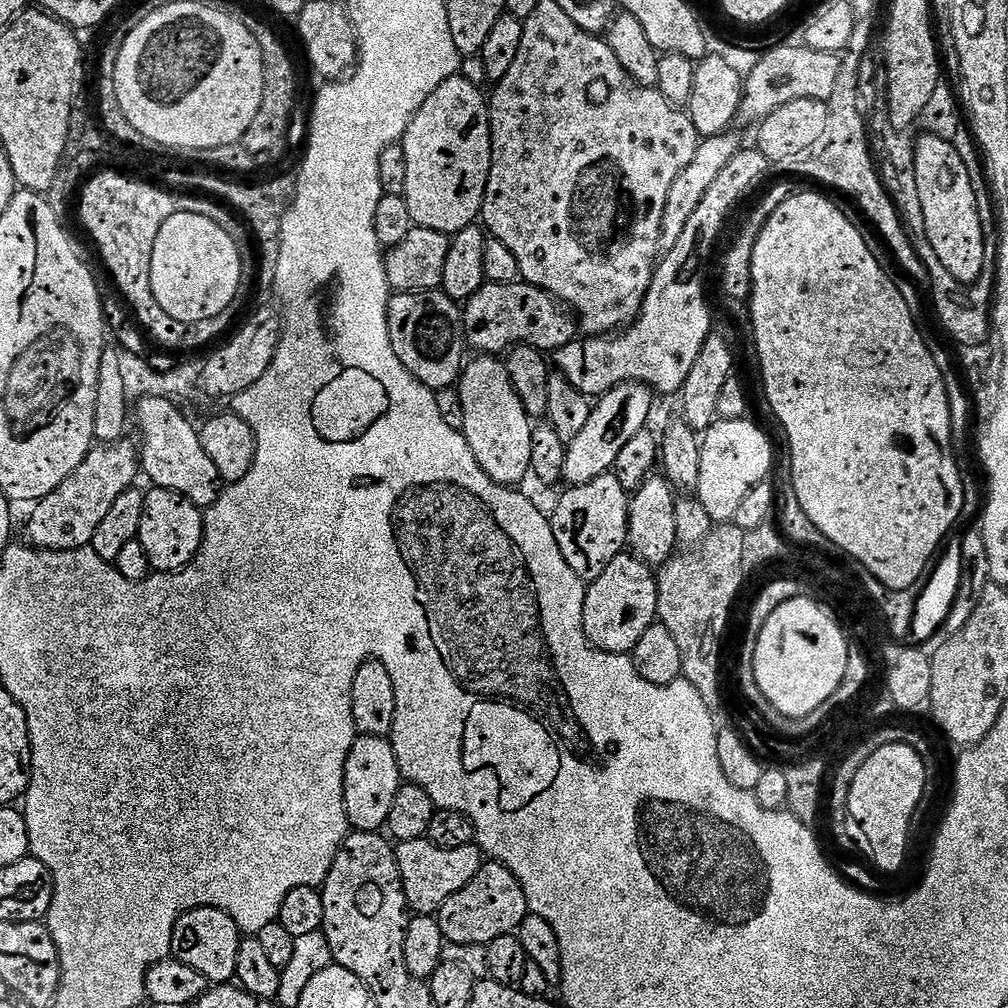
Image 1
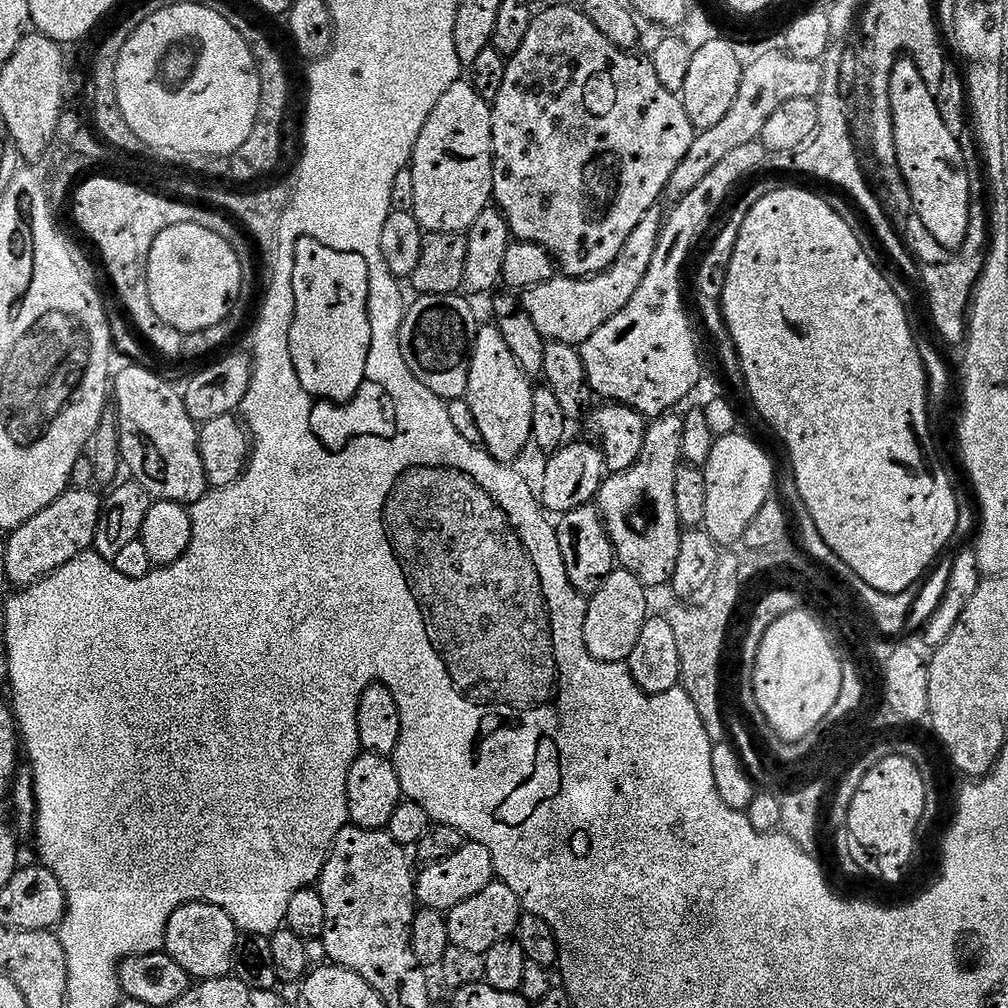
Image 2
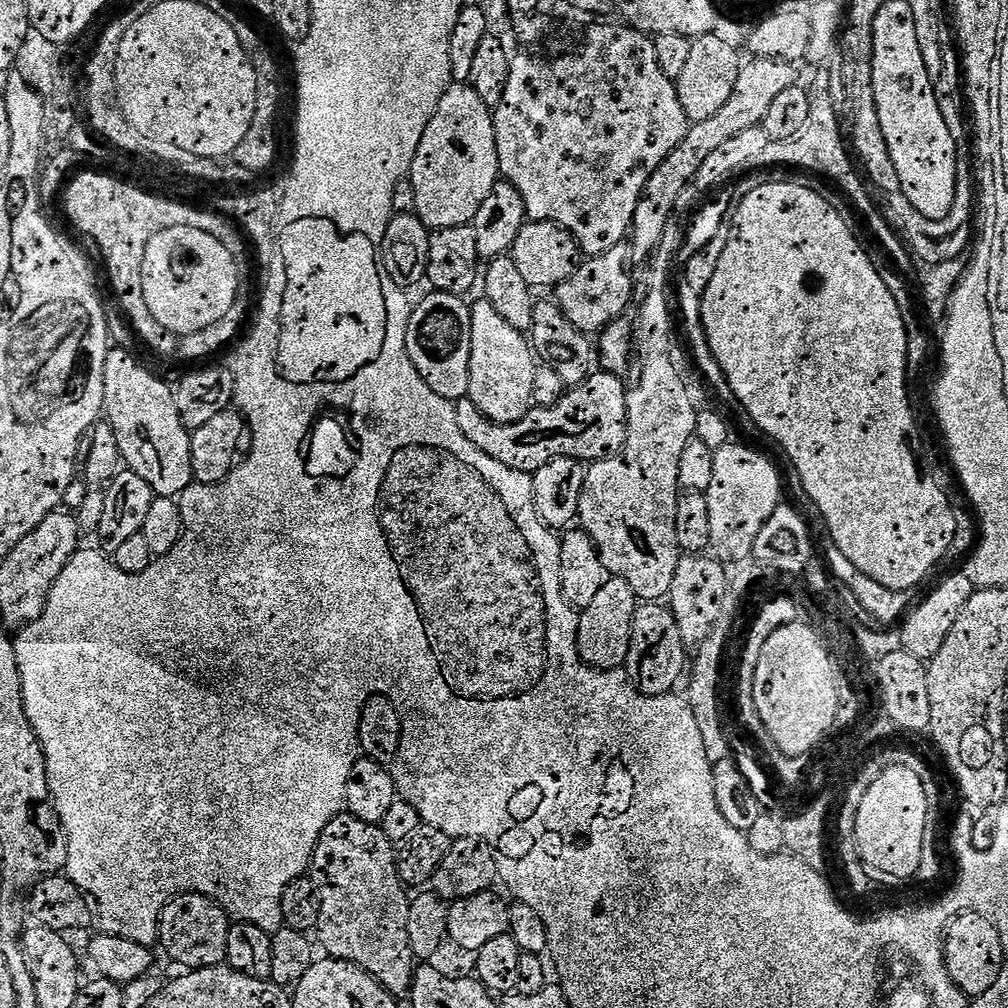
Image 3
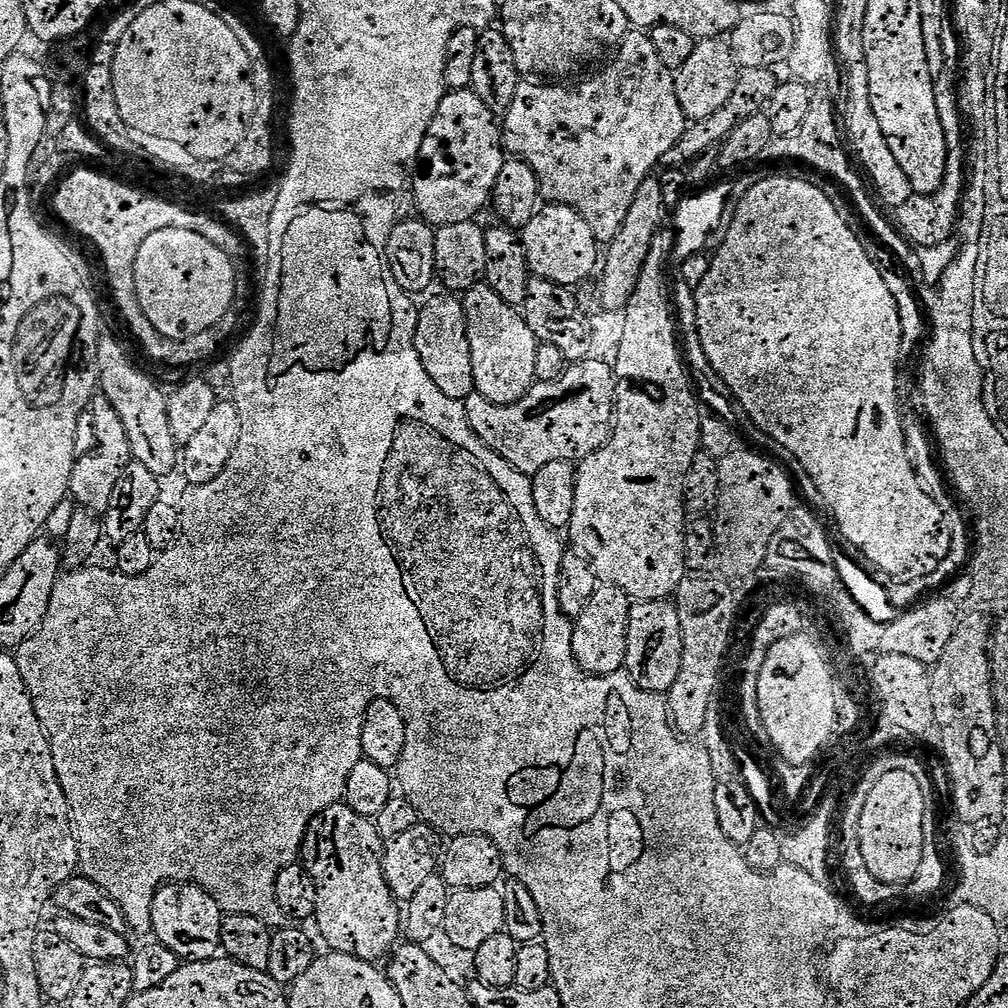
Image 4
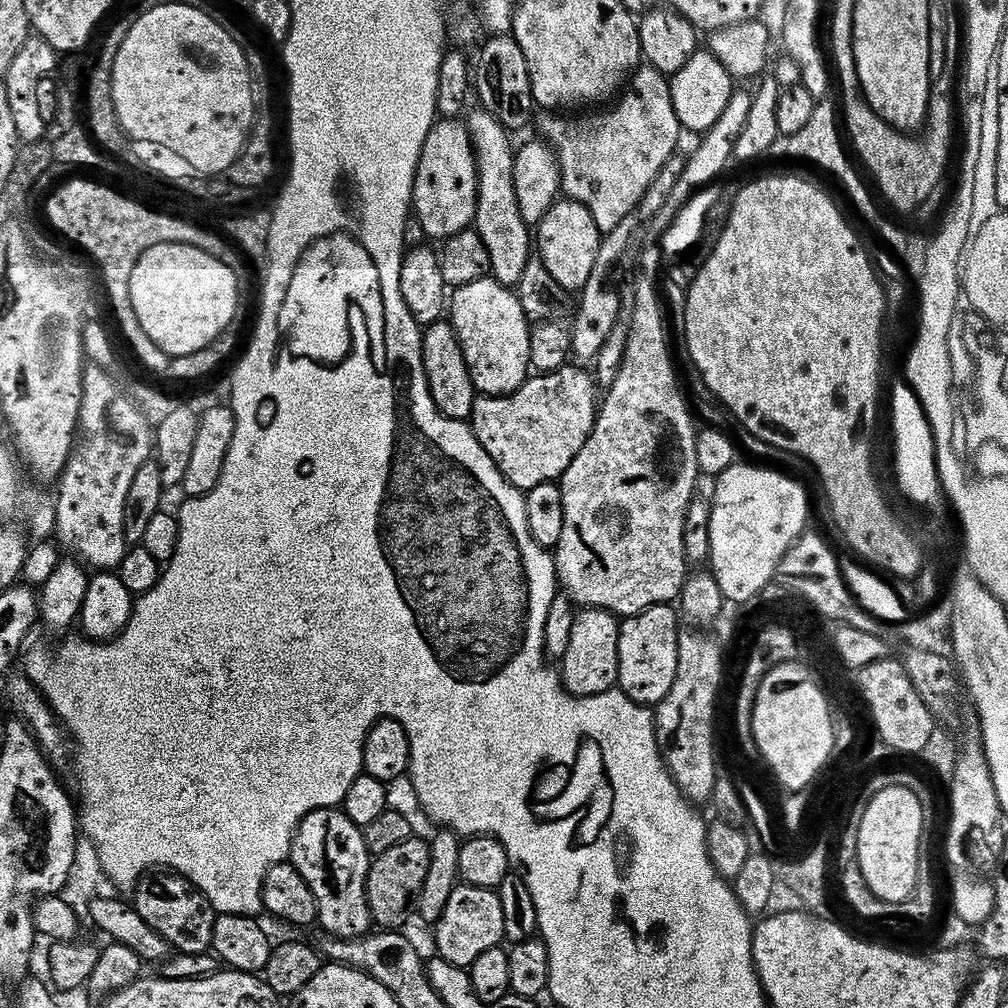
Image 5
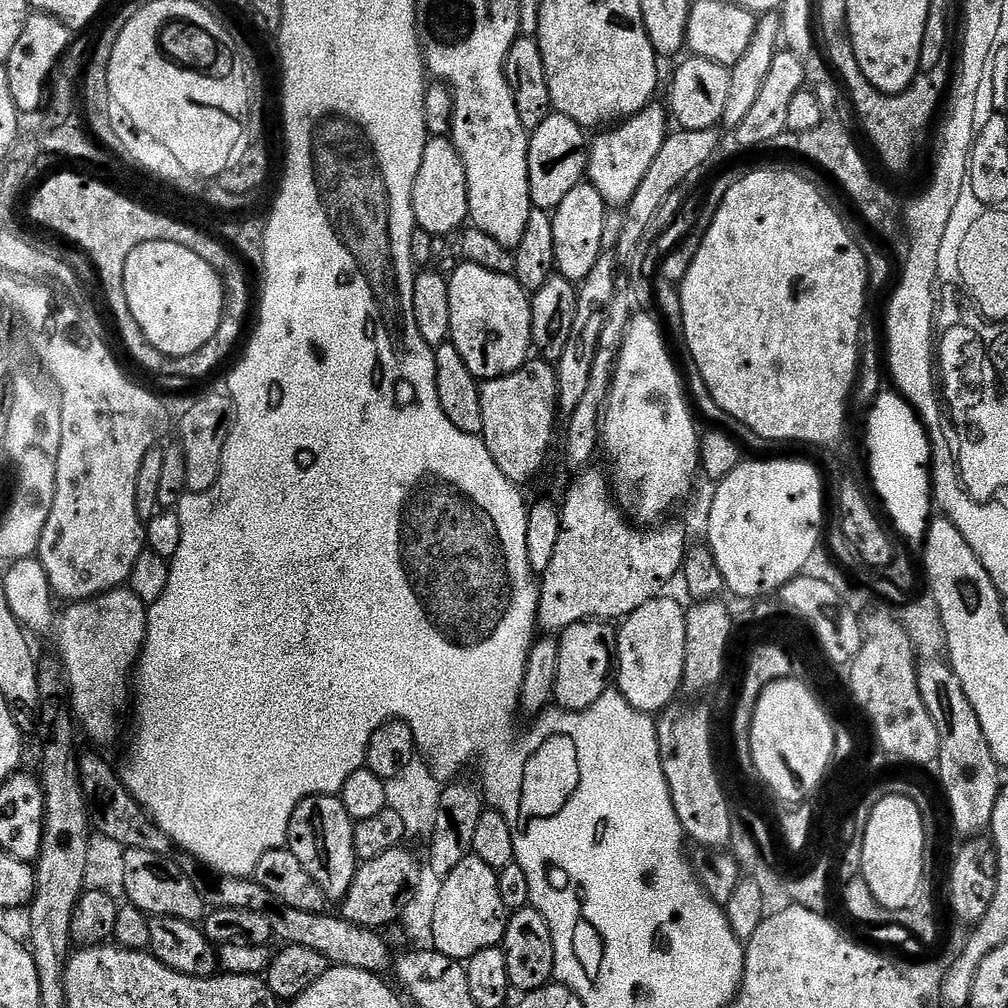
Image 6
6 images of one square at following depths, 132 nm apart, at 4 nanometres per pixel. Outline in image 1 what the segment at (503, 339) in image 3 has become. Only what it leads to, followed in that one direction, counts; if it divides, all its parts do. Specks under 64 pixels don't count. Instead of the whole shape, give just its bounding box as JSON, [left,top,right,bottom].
[458,354,533,486]

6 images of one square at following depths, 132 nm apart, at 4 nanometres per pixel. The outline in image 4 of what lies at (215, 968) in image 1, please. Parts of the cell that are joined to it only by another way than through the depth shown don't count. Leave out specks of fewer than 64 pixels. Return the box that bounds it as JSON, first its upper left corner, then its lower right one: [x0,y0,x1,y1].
[142,884,222,961]

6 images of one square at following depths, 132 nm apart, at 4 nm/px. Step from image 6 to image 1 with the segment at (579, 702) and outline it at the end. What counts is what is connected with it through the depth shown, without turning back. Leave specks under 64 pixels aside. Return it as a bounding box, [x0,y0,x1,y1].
[584,554,658,653]

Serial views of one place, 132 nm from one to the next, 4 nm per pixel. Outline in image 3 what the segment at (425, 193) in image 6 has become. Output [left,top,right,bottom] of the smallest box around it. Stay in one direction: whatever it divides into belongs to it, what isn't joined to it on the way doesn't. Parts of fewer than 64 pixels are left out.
[410,83,500,230]

